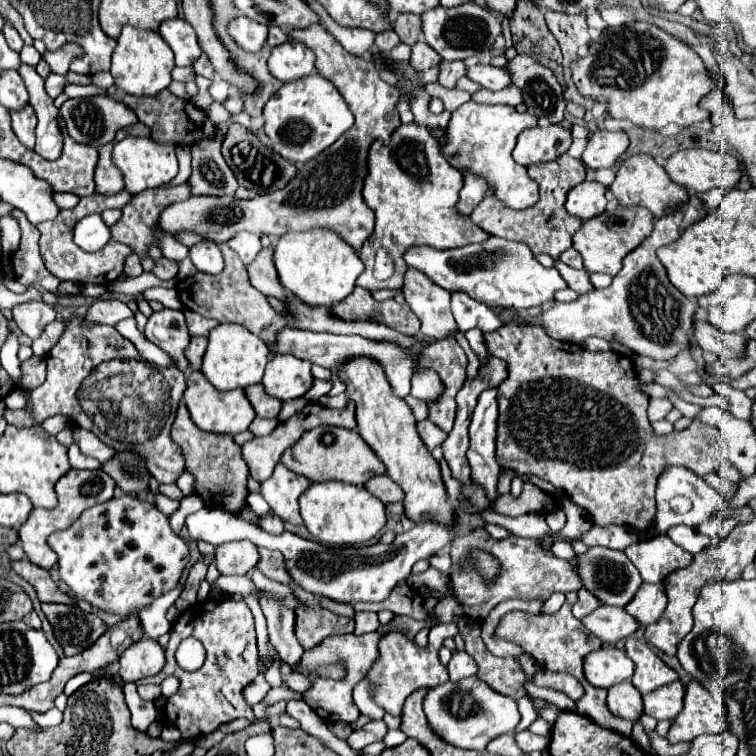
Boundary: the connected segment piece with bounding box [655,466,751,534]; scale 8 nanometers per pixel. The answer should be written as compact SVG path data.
M681 466L665 468L665 472L659 476L659 482L657 482L657 518L655 518L655 532L657 534L665 534L671 526L677 526L677 524L699 526L703 520L711 518L715 512L719 512L721 518L733 514L740 524L751 520L751 508L749 506L745 506L741 510L727 508L727 502L723 500L723 496L717 494L695 472L687 472L687 468L681 468Z

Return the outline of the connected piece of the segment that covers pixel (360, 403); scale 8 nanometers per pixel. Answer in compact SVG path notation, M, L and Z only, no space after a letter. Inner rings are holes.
M355 356L337 370L337 376L347 386L349 400L353 400L357 406L357 432L381 458L387 468L387 476L405 492L405 514L413 522L419 522L427 512L431 512L431 516L439 516L439 520L451 520L451 504L441 480L439 464L419 440L415 426L417 420L411 408L403 398L393 394L393 388L379 362L367 356Z

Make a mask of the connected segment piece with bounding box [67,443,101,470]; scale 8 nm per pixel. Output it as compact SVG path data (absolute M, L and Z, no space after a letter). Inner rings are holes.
M75 443L68 447L67 454L72 468L97 470L101 467L98 460L82 454Z

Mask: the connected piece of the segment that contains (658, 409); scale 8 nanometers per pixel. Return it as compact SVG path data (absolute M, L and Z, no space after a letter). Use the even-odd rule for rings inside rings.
M657 398L657 400L651 400L649 402L649 420L655 422L655 420L663 420L667 416L667 412L673 410L673 404L669 400L663 400L663 398Z

